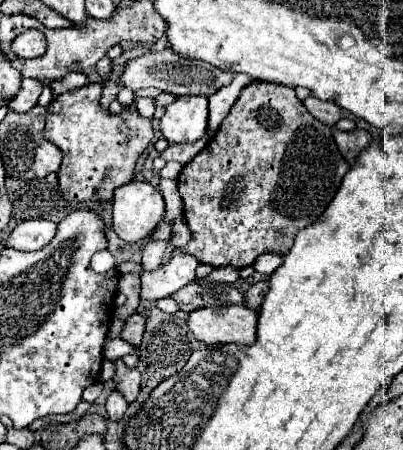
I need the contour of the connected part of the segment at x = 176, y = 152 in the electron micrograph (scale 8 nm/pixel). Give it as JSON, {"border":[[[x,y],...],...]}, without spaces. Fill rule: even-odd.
{"border":[[[205,135],[199,142],[193,142],[193,144],[171,144],[171,146],[161,154],[161,158],[165,158],[165,160],[175,160],[175,162],[179,162],[179,164],[187,164],[189,160],[193,160],[193,158],[207,146],[208,141],[209,137]]]}

